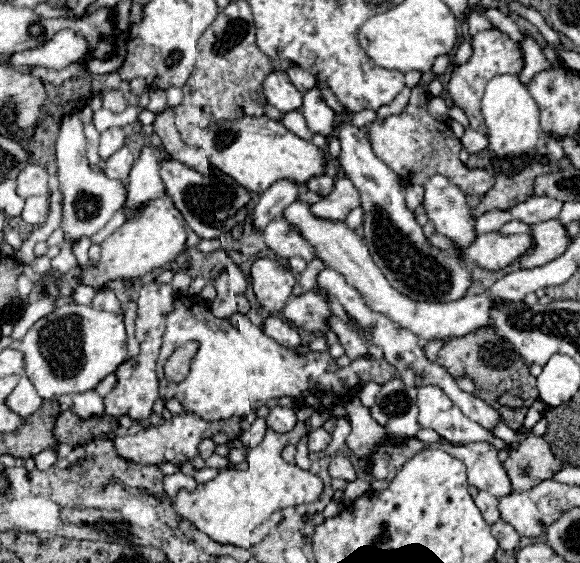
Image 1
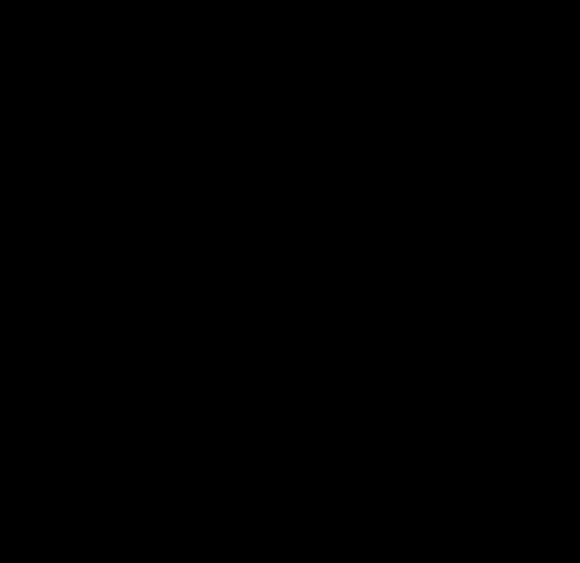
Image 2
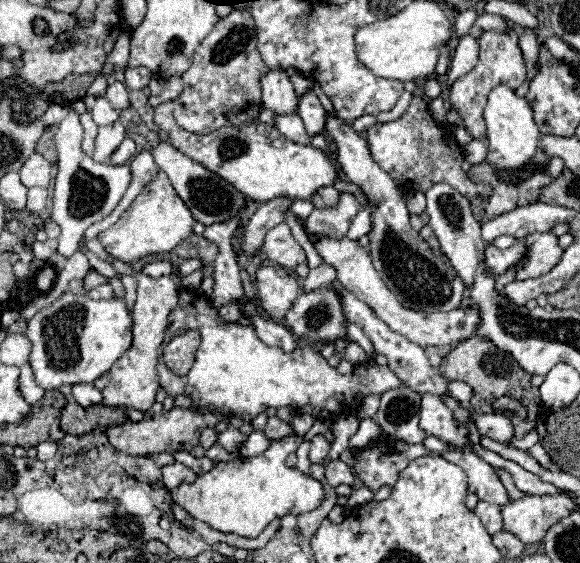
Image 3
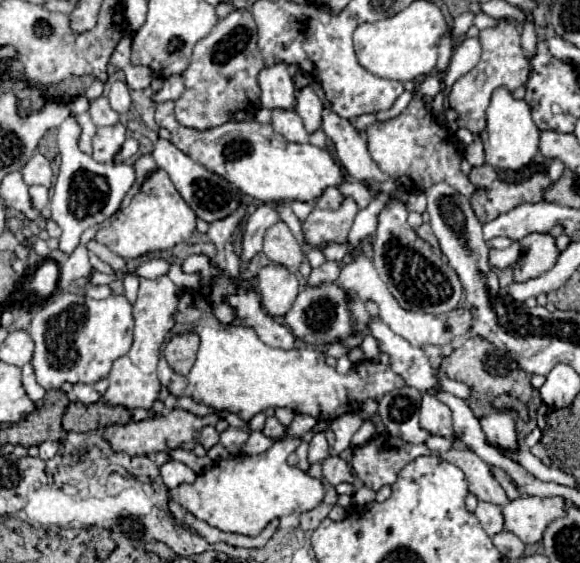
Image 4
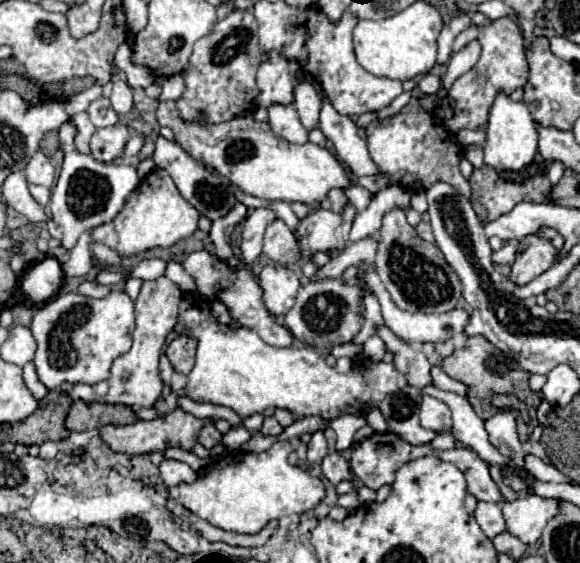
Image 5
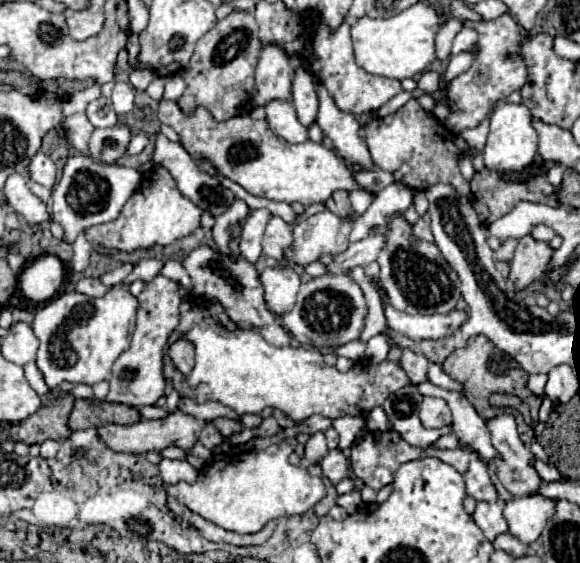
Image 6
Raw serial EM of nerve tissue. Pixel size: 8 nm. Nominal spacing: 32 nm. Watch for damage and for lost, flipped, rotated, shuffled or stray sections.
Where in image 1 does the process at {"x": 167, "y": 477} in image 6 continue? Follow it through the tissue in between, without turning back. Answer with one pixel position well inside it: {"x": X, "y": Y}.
{"x": 173, "y": 484}

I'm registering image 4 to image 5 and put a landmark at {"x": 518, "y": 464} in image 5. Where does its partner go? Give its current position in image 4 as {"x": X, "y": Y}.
{"x": 518, "y": 464}

